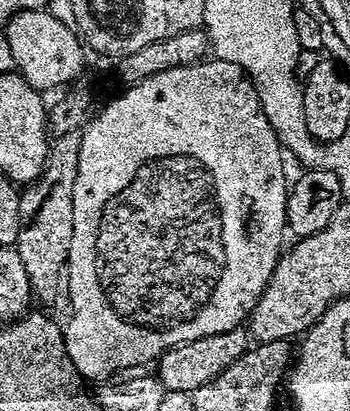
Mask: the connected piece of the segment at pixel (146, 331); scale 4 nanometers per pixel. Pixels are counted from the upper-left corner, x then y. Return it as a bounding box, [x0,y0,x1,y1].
[63,61,290,380]

